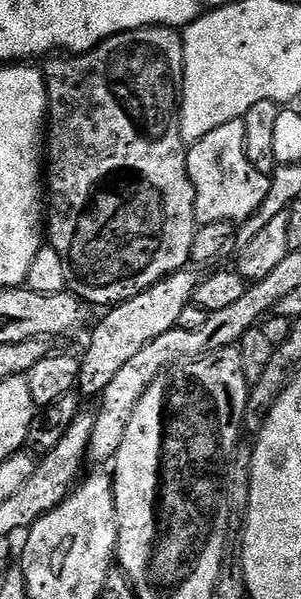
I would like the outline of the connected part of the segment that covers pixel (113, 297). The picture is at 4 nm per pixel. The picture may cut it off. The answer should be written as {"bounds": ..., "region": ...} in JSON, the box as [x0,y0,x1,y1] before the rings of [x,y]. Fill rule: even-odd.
{"bounds":[43,26,199,308],"region":[[[145,26],[141,30],[128,30],[122,34],[111,36],[98,44],[95,49],[88,50],[85,54],[57,56],[49,61],[46,61],[44,63],[46,66],[43,66],[45,87],[49,97],[49,113],[47,115],[47,242],[48,245],[55,248],[55,252],[59,252],[59,256],[63,256],[63,268],[67,272],[67,280],[65,281],[66,291],[77,298],[81,298],[84,302],[88,302],[90,307],[97,308],[97,306],[101,306],[100,308],[112,308],[119,302],[126,302],[129,298],[139,296],[139,292],[151,288],[159,280],[171,276],[177,270],[184,270],[190,265],[191,240],[195,240],[195,232],[199,223],[197,221],[197,213],[195,212],[195,188],[189,179],[187,144],[181,135],[181,89],[185,83],[185,43],[182,35],[174,27]]]}

